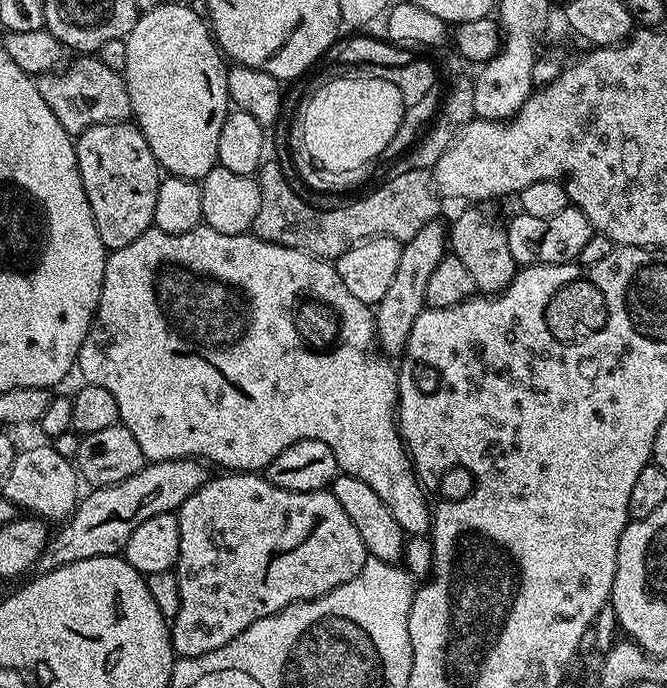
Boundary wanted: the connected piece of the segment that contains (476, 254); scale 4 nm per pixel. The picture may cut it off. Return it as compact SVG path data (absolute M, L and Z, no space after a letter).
M468 206L464 213L453 222L452 228L448 232L448 244L450 245L451 255L462 258L466 265L466 270L474 277L477 293L480 294L499 294L516 277L518 265L514 262L514 254L510 254L510 242L508 241L508 230L503 223L499 224L492 216L487 216L483 212L483 207Z

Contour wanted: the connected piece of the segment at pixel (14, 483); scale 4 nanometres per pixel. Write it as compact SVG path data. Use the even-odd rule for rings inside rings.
M44 446L28 448L25 452L24 449L17 451L14 466L10 466L10 474L2 485L2 494L11 504L15 504L17 509L24 511L25 508L28 511L25 513L33 517L45 522L64 522L76 509L78 497L81 495L80 488L82 489L82 484L73 461L62 458L58 450Z

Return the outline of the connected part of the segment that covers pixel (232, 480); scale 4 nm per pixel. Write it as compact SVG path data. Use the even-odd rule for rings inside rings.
M250 472L216 475L208 479L194 494L190 494L190 498L186 498L186 502L182 502L178 509L180 545L174 571L178 578L178 594L182 594L182 606L178 606L178 614L170 622L170 631L173 653L180 658L210 654L210 650L218 650L222 646L226 646L226 642L238 638L238 634L242 634L242 630L246 630L251 624L258 622L258 618L272 616L276 612L281 612L283 608L298 604L302 600L316 600L320 596L325 596L330 590L350 582L350 578L354 578L354 574L358 574L358 570L362 570L362 566L369 557L362 537L358 534L358 529L354 527L354 522L350 522L350 514L346 514L346 510L342 510L342 505L338 503L338 498L334 498L331 490L291 492L282 490L282 486L274 486L263 475Z

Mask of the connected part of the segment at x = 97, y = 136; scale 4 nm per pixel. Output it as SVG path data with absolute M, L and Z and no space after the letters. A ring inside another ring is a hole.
M125 122L90 126L81 136L75 137L74 143L82 186L86 190L94 222L98 226L98 238L102 238L105 249L108 250L130 246L134 238L141 236L147 228L153 227L154 202L158 202L158 186L162 179L161 166L154 158L146 138L135 123Z

